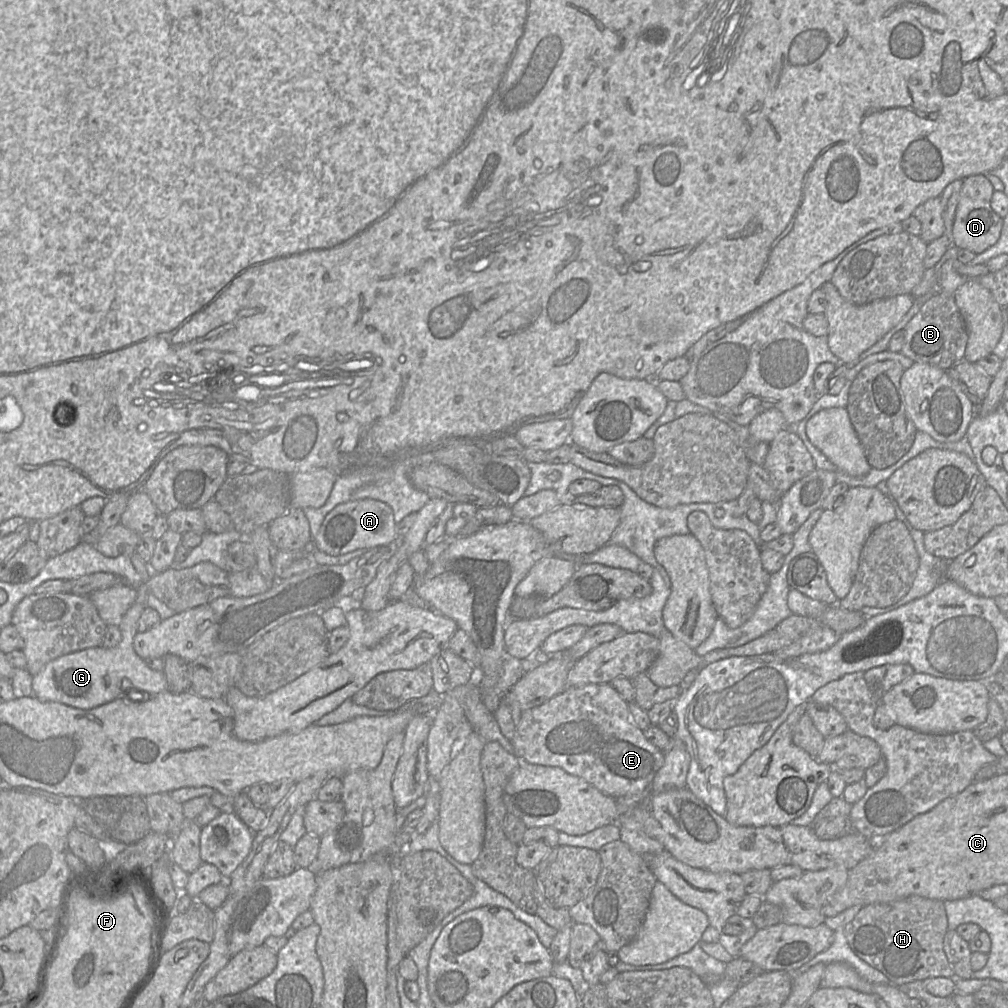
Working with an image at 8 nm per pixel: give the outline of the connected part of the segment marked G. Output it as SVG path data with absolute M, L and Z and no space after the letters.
M136 552L130 559L140 575L141 585L137 589L135 603L128 609L118 626L122 636L121 642L114 648L88 648L50 661L33 677L32 696L41 701L54 701L80 709L92 709L126 694L130 694L130 700L140 701L144 699L145 694L155 695L168 689L164 671L151 669L134 651L133 640L138 633L138 620L144 608L148 607L149 591L146 583L155 573L150 569L149 563L145 563Z

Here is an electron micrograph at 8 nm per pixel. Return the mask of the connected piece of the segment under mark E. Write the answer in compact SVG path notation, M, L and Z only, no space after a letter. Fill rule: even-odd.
M610 683L567 687L564 692L540 706L522 711L511 743L514 754L522 762L560 767L571 775L583 778L613 798L649 797L653 779L665 761L665 752L646 739L643 731L632 721L628 702Z

